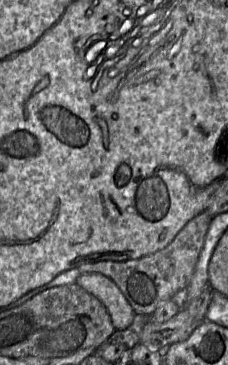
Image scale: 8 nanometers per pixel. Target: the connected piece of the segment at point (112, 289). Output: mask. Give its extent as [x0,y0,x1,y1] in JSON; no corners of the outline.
[75,273,135,330]

